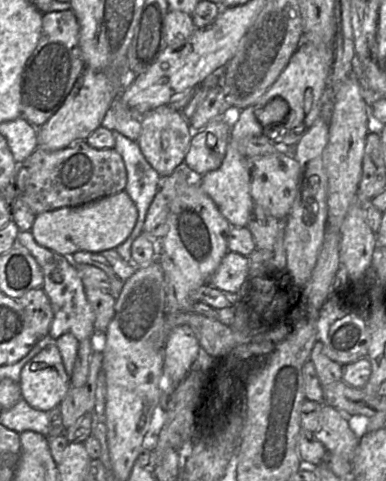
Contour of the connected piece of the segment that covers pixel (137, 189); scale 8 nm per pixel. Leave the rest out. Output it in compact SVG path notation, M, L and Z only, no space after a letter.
M113 132L114 149L121 155L127 173L124 191L130 196L138 211L137 222L129 237L115 250L126 262L132 262L131 245L143 232L148 209L162 182L162 177L146 161L138 142L119 132Z

